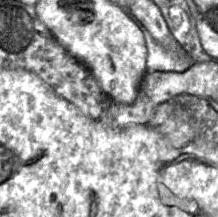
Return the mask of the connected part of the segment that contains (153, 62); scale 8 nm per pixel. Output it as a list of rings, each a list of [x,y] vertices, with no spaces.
[[[132,17],[139,26],[147,48],[146,67],[148,72],[172,71],[181,73],[196,63],[191,56],[186,59],[173,57],[167,52],[148,32],[148,30],[136,18]]]

